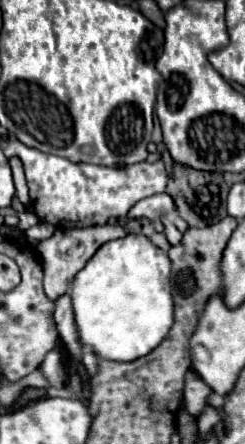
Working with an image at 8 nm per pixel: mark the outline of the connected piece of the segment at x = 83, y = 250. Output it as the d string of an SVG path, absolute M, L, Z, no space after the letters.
M103 224L103 226L89 226L89 228L59 228L49 240L41 240L37 244L37 252L43 262L43 274L45 274L43 286L49 300L57 300L65 290L69 290L73 276L89 262L89 258L97 252L99 246L103 246L109 240L127 236L129 232L131 230L119 224Z

